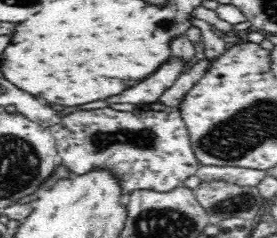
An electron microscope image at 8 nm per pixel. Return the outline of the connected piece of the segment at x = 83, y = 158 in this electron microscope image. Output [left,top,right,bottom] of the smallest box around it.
[49,108,200,198]

